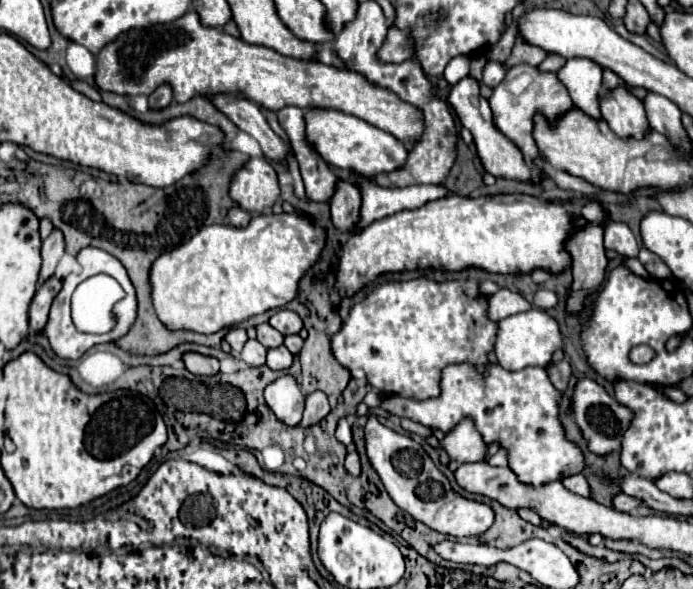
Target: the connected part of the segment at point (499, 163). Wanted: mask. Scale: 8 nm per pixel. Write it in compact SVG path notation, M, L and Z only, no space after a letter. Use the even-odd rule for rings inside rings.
M465 76L457 84L453 84L451 90L449 90L447 102L453 108L453 112L457 114L461 126L465 126L473 134L473 142L477 146L479 160L481 160L483 168L489 174L493 174L495 178L505 178L505 180L515 180L515 182L531 182L531 184L541 184L543 180L549 178L547 172L539 164L527 162L523 158L521 150L505 134L501 134L501 130L497 130L497 126L493 122L493 114L491 114L489 102L485 98L481 98L479 82L473 76Z

